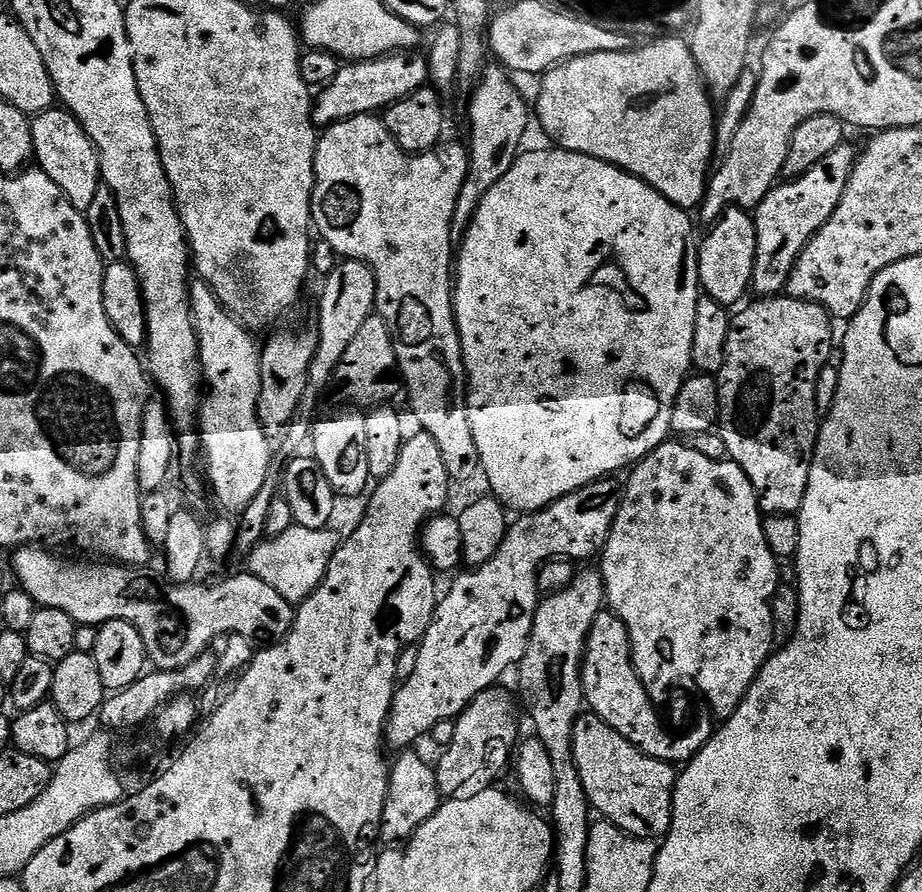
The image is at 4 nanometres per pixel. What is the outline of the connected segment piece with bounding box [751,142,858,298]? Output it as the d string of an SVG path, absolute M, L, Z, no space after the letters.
M845 142L830 150L830 154L826 154L826 158L818 162L818 166L810 166L806 174L789 179L787 182L777 183L754 209L756 261L751 291L756 292L757 297L778 296L787 289L796 259L802 254L810 238L814 238L814 234L822 230L822 226L826 226L838 202L842 202L846 182L850 178L853 166L856 165L858 155L857 149L852 149L850 144Z

